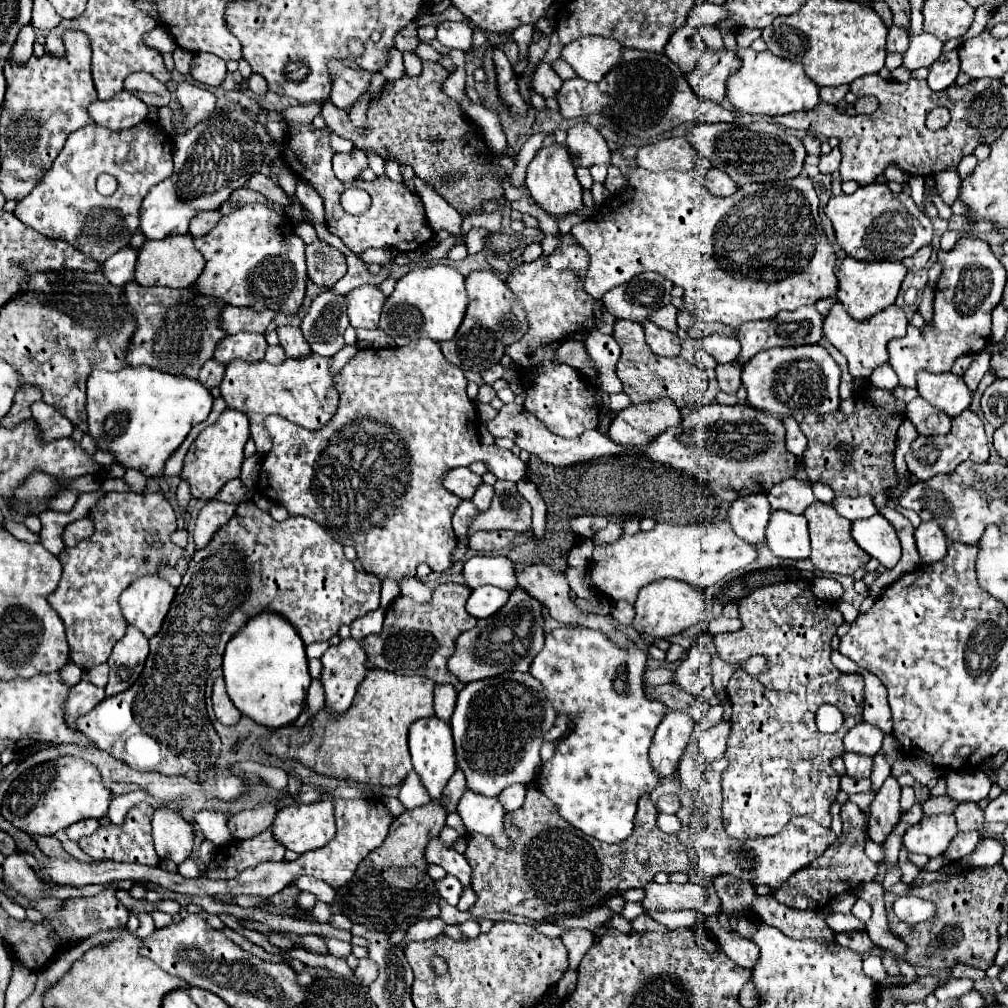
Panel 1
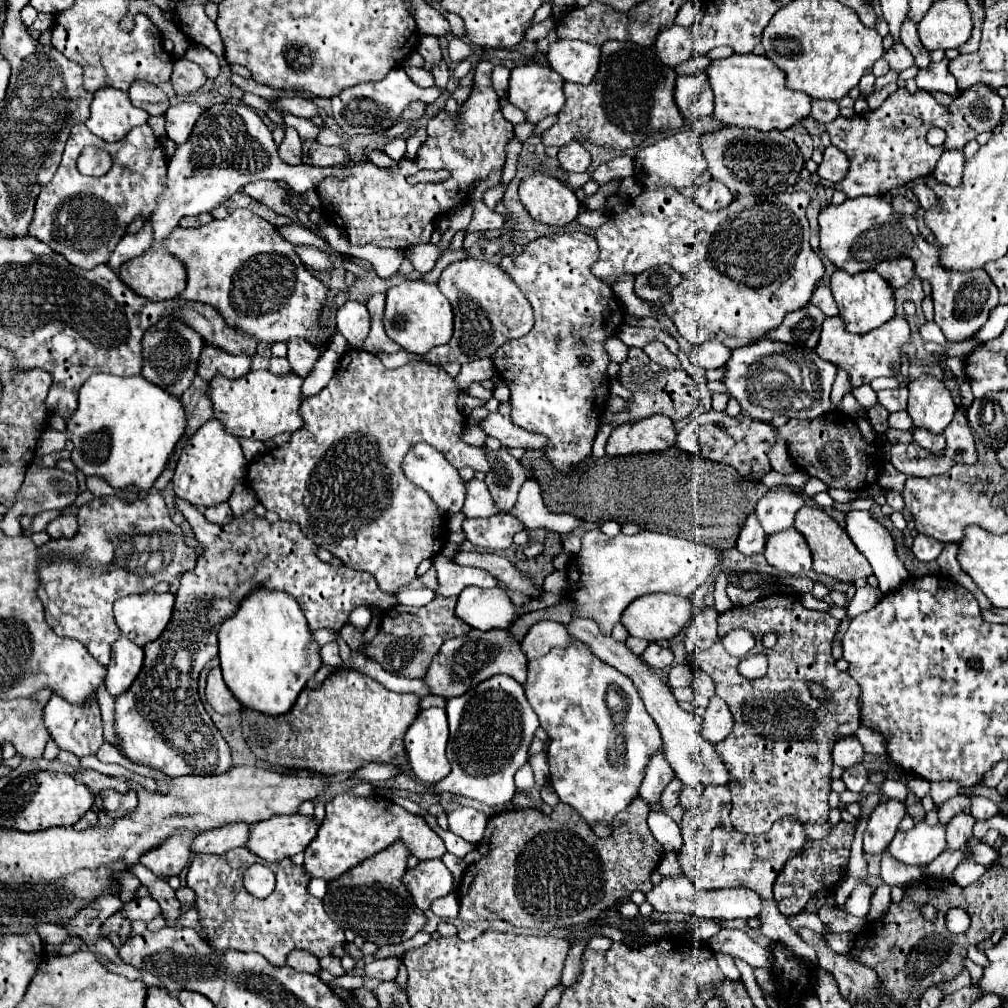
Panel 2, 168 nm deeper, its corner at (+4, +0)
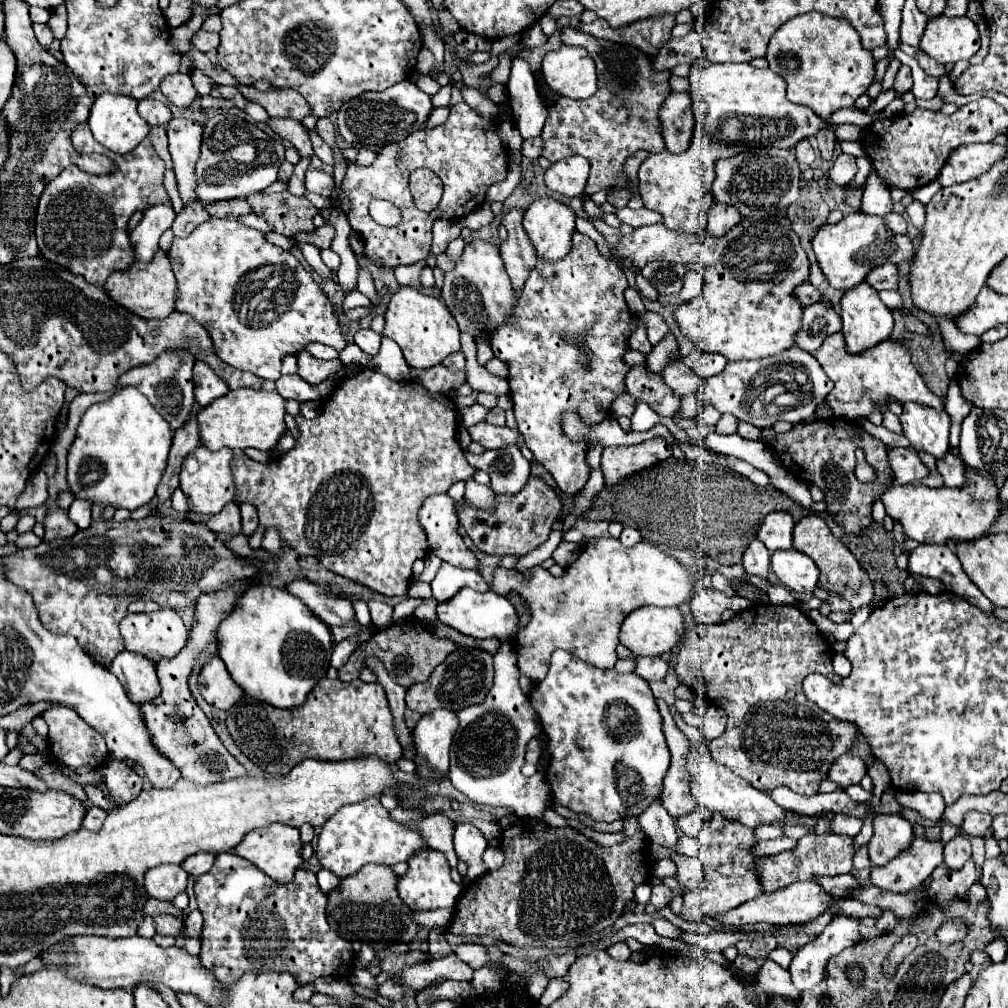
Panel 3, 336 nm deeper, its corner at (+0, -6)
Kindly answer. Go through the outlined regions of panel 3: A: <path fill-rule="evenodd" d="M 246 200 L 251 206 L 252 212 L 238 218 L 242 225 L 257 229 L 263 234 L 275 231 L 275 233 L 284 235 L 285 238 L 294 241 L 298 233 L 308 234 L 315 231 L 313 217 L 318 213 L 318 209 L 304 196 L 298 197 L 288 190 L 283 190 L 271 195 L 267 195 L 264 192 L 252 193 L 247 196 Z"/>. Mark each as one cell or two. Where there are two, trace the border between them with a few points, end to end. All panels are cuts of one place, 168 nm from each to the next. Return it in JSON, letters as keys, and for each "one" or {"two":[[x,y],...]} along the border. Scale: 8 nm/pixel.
{"A":{"two":[[251,212],[254,212],[272,230]]}}

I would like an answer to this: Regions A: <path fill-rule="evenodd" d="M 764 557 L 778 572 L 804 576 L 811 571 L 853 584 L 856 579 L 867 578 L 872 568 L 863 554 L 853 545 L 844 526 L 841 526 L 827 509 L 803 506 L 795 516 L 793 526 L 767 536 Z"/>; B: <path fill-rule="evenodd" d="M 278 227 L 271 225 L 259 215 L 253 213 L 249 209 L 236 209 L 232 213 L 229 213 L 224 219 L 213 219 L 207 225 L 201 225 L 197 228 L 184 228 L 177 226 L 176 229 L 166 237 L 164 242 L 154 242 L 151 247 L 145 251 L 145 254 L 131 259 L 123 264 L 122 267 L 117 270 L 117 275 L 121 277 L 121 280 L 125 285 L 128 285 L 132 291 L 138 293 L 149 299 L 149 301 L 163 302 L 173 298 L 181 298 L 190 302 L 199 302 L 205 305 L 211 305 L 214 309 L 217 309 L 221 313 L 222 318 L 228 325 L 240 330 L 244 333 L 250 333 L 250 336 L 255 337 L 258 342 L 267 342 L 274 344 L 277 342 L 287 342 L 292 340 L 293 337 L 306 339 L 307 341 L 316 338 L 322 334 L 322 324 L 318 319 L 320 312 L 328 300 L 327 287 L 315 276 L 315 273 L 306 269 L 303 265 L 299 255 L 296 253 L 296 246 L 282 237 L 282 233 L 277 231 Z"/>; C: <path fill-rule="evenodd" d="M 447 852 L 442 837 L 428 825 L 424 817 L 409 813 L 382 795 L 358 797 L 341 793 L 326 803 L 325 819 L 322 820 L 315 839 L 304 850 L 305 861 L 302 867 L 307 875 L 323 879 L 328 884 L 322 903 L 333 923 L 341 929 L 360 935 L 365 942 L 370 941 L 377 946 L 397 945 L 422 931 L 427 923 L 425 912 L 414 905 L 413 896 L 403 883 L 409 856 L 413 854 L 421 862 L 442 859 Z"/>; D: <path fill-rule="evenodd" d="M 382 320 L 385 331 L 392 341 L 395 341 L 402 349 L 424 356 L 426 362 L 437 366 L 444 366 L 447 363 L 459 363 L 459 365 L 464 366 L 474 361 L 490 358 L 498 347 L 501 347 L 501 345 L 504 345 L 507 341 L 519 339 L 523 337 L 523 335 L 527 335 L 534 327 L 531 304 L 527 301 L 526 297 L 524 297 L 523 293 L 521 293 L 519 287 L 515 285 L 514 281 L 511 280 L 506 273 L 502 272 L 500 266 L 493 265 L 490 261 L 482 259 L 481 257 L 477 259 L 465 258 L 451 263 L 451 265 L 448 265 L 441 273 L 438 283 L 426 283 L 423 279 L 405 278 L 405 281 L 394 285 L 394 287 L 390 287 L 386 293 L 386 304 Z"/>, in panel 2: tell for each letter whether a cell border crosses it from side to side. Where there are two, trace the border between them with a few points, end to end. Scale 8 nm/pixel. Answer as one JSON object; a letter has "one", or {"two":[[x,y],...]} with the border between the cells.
{"A":{"two":[[792,527],[801,534],[809,548],[812,568]]},"B":{"two":[[163,243],[163,247],[175,255],[186,269],[186,285],[178,297]]},"C":{"two":[[412,853],[400,840],[395,840],[352,866],[328,884]]},"D":{"two":[[438,283],[440,292],[452,308],[453,332],[448,341],[429,349],[424,355]]}}

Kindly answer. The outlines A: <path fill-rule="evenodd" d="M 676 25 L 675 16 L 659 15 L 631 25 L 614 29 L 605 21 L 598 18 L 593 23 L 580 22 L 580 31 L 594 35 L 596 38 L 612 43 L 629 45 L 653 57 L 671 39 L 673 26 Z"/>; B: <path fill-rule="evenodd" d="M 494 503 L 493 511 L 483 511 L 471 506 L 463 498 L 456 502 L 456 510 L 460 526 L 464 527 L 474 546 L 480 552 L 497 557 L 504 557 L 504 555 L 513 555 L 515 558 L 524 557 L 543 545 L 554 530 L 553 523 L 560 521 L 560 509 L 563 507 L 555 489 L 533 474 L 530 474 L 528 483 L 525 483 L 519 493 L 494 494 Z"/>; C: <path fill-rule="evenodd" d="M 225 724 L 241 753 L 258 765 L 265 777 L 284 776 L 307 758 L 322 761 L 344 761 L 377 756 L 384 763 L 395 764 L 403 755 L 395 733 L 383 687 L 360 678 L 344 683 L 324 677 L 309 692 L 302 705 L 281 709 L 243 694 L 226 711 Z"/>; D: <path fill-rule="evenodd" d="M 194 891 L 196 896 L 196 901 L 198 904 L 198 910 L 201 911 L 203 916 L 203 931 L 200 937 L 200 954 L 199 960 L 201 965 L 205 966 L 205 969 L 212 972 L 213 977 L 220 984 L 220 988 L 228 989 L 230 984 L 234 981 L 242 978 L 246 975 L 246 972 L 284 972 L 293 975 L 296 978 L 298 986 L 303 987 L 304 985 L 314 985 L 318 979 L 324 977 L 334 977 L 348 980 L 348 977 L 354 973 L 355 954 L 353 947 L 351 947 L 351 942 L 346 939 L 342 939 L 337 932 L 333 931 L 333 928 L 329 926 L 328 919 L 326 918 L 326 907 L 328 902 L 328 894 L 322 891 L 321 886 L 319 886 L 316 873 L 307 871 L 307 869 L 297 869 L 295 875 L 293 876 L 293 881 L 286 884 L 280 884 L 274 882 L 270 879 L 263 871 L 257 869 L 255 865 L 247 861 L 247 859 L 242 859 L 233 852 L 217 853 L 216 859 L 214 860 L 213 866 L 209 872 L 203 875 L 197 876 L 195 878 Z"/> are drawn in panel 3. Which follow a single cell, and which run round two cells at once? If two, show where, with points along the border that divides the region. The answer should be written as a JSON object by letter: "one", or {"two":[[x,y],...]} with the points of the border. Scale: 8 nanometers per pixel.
{"A":"one","B":"one","C":"one","D":"one"}

